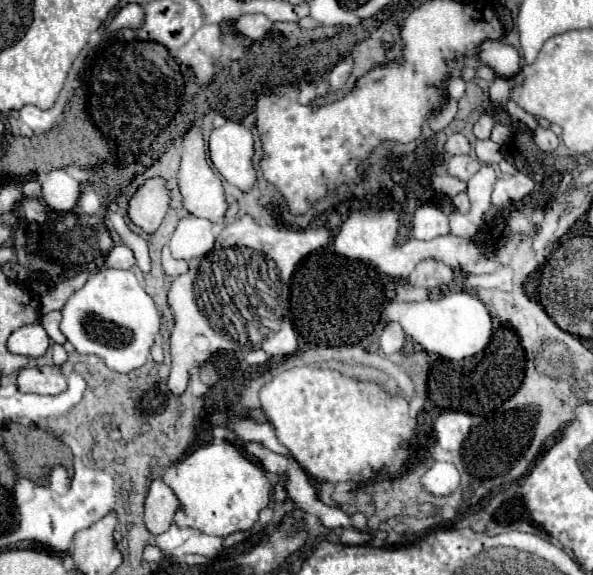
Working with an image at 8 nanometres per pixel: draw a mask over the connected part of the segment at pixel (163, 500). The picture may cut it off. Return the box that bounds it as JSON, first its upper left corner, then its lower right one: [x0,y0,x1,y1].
[144,480,178,534]

